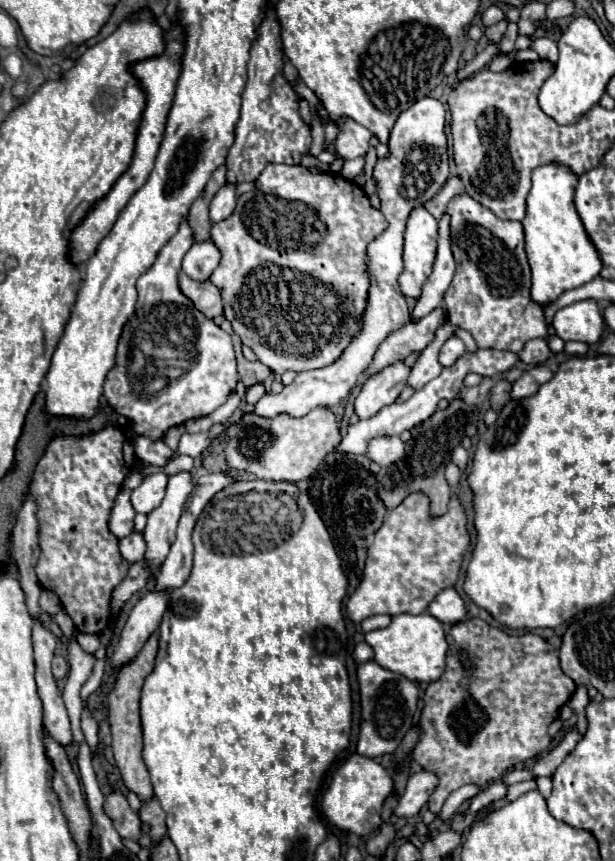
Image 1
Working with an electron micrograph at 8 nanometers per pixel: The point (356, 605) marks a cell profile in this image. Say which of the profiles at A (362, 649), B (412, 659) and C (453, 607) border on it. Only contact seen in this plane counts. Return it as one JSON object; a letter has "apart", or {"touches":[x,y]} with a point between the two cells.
{"A":"apart","B":{"touches":[409,613]},"C":{"touches":[437,595]}}

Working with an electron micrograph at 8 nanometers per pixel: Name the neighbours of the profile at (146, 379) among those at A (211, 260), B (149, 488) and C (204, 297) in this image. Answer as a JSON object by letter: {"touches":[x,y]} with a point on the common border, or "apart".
{"A":{"touches":[184,255]},"B":"apart","C":{"touches":[191,299]}}

